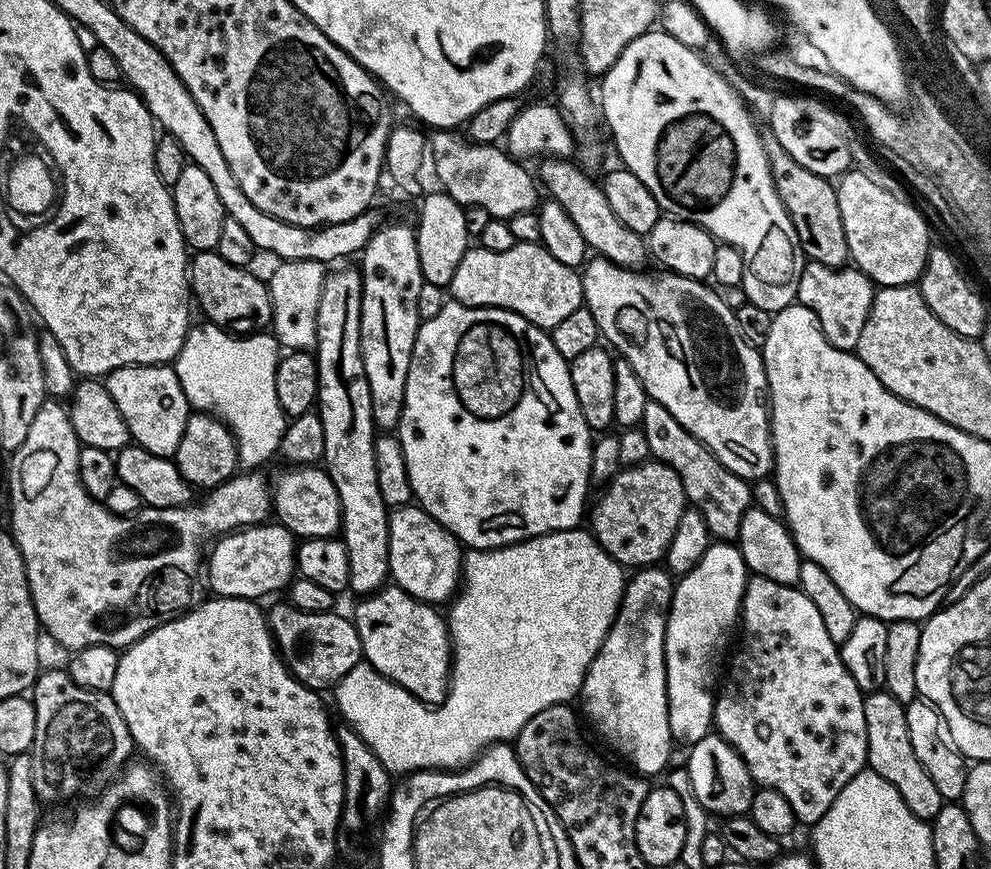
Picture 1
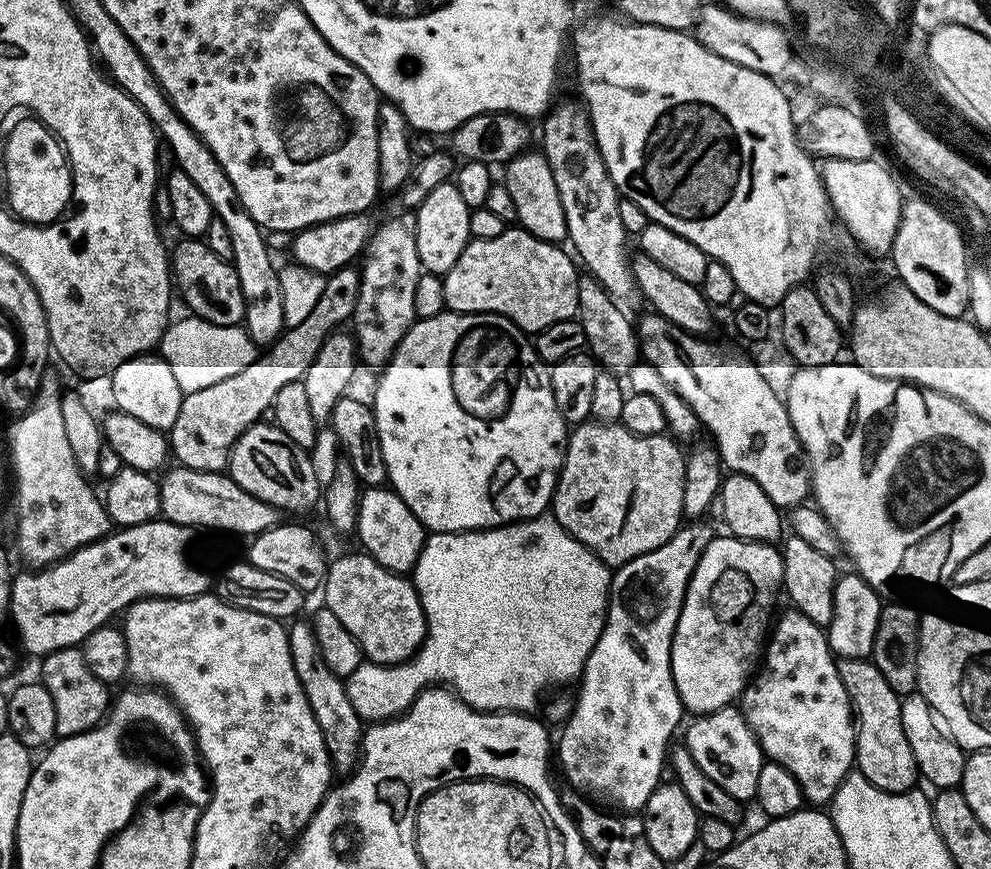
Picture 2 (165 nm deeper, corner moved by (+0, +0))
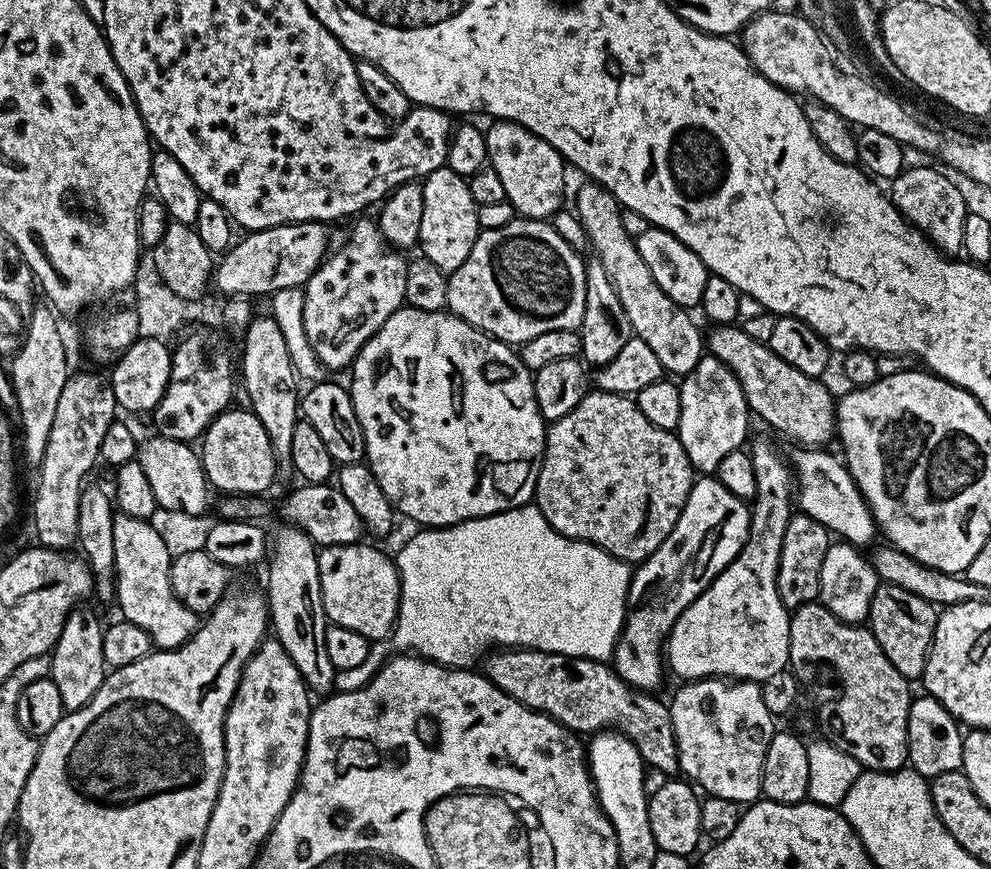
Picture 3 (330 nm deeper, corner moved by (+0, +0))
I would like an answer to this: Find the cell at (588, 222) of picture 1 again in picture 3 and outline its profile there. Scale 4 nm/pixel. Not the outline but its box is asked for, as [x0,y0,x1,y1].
[706,324,836,446]

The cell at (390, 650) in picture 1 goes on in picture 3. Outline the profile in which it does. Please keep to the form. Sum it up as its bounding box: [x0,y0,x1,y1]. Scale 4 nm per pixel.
[319,543,400,642]

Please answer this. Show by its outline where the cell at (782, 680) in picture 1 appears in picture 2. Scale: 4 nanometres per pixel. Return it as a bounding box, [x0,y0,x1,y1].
[738,610,857,806]

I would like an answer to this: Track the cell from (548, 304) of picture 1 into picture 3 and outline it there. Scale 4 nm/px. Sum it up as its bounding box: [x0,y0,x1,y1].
[448,218,586,346]

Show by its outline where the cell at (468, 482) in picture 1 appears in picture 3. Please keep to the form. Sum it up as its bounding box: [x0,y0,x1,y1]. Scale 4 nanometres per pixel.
[350,306,546,528]

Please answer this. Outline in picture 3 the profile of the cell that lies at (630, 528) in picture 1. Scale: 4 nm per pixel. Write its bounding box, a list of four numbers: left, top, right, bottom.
[534,390,694,562]

